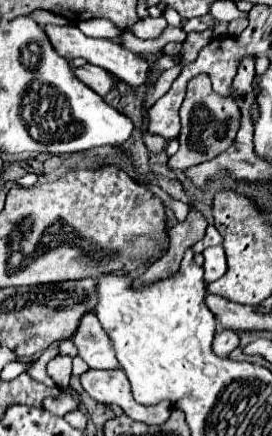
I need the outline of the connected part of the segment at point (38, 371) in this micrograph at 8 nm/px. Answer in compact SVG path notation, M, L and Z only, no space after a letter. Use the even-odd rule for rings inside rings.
M54 347L46 349L46 351L34 361L34 365L28 369L28 375L30 375L32 379L36 379L38 383L46 385L46 387L54 387L54 381L46 375L46 363L48 363L54 355L56 355L56 349L54 349Z

